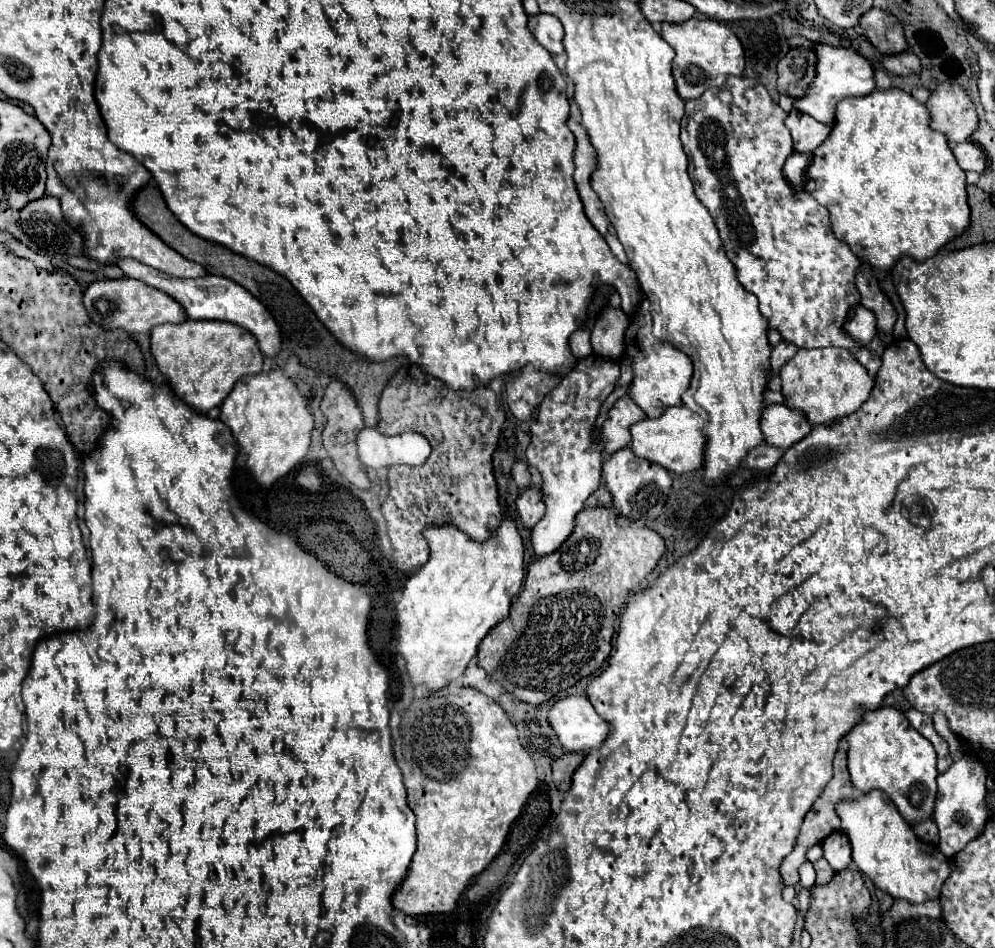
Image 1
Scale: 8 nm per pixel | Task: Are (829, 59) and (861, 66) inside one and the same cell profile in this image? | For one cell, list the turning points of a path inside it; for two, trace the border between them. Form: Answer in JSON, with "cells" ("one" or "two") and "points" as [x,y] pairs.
{"cells":"one","points":[[845,55]]}

